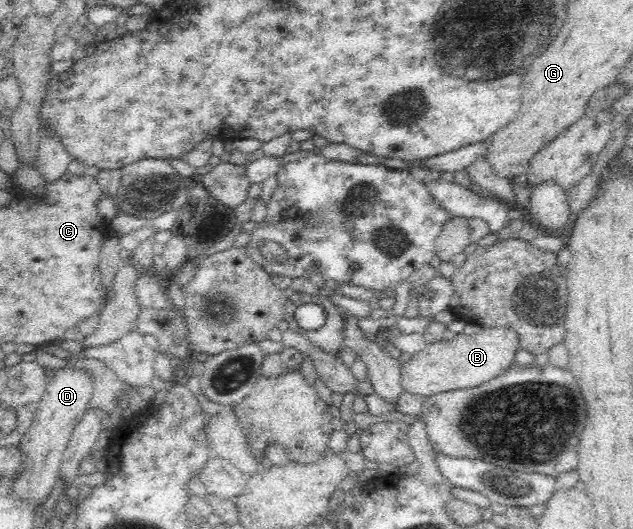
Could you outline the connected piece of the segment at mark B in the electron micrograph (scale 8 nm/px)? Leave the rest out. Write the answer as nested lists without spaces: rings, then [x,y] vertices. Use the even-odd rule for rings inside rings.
[[[481,327],[474,335],[454,334],[452,340],[442,338],[426,344],[423,350],[414,354],[401,365],[401,387],[404,392],[423,398],[433,394],[474,388],[503,374],[515,364],[515,352],[520,349],[519,335],[512,328]]]

